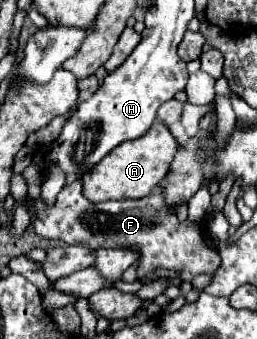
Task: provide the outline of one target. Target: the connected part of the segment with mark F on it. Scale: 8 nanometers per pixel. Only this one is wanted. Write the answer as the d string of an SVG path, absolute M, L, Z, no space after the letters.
M73 180L71 184L63 186L51 208L45 208L41 196L37 200L27 198L25 206L27 212L35 216L33 222L35 232L43 238L59 238L65 244L79 244L91 250L119 248L119 246L139 248L141 252L137 268L139 278L145 278L155 268L167 268L171 272L181 274L183 280L191 280L201 272L215 274L215 270L221 264L219 252L205 246L203 228L189 224L189 220L181 224L177 220L177 214L171 216L171 212L163 208L163 196L159 196L159 190L153 190L149 196L139 200L93 204L81 194L81 180Z

